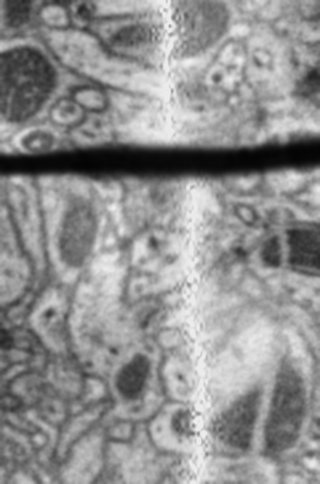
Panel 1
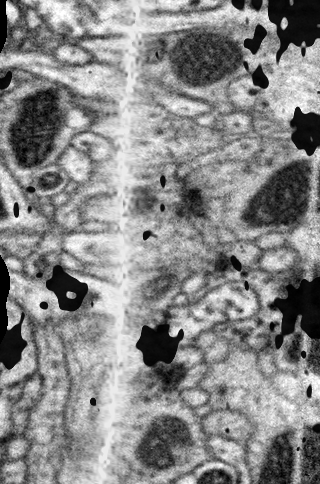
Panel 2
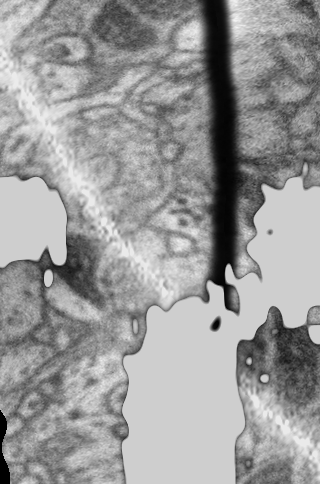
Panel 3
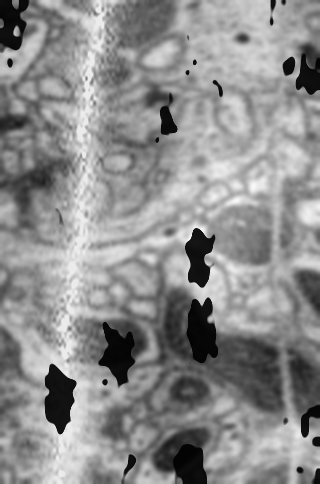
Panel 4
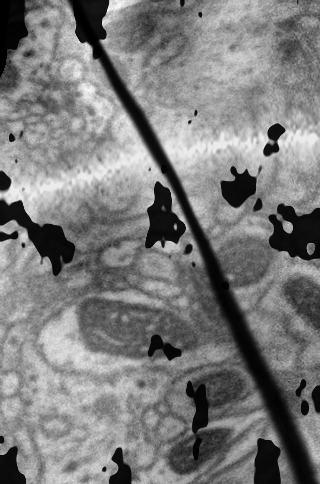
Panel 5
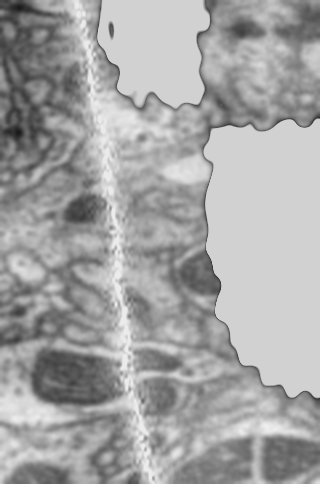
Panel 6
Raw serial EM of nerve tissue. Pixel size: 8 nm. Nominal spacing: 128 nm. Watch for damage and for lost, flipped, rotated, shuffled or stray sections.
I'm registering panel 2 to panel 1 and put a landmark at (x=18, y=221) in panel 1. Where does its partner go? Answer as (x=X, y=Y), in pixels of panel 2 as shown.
(x=32, y=310)

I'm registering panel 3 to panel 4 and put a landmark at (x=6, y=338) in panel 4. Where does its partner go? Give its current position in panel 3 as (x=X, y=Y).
(x=63, y=317)

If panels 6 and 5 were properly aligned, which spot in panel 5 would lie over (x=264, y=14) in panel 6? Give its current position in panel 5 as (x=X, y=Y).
(x=268, y=9)

